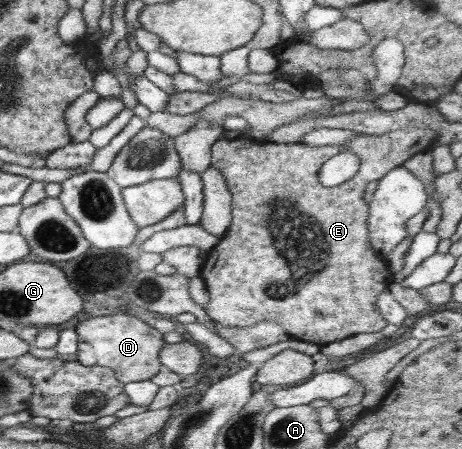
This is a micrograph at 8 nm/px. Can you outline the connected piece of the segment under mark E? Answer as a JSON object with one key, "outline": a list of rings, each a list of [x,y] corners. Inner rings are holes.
{"outline":[[[429,126],[404,127],[398,130],[391,130],[386,134],[372,137],[366,134],[355,134],[347,144],[335,144],[334,146],[308,146],[304,143],[296,144],[280,144],[277,142],[260,141],[250,137],[248,133],[240,134],[236,138],[218,139],[211,148],[211,166],[222,171],[230,196],[232,196],[231,215],[232,220],[228,232],[215,244],[206,255],[206,260],[201,265],[199,276],[206,283],[206,290],[209,294],[209,303],[204,306],[206,314],[222,326],[237,326],[237,328],[245,329],[263,320],[273,320],[282,325],[282,328],[289,334],[290,338],[311,342],[317,345],[326,345],[337,340],[348,338],[358,333],[378,332],[387,325],[386,320],[380,314],[377,307],[377,296],[389,288],[392,283],[393,273],[390,271],[388,262],[382,258],[373,248],[369,241],[368,217],[369,204],[364,201],[364,192],[366,184],[372,180],[380,180],[389,170],[402,166],[405,160],[418,153],[430,150],[432,141],[436,133]],[[344,151],[350,151],[356,154],[360,159],[359,171],[350,180],[339,184],[338,186],[325,187],[318,180],[318,171],[328,158],[336,156]]]}

